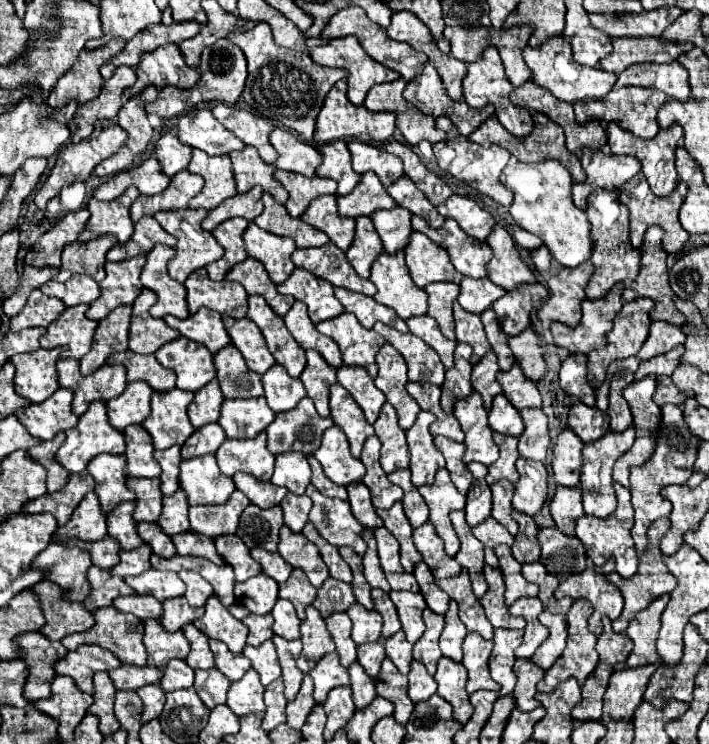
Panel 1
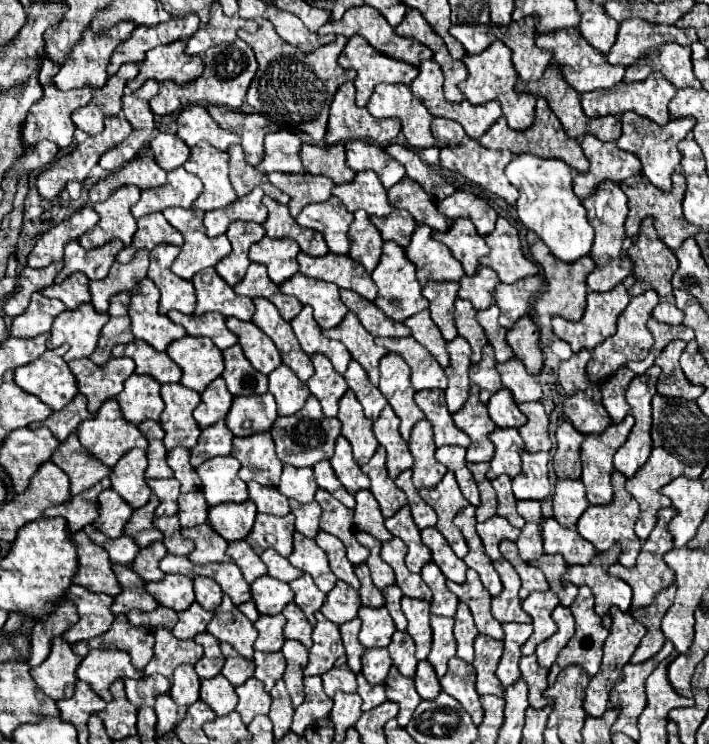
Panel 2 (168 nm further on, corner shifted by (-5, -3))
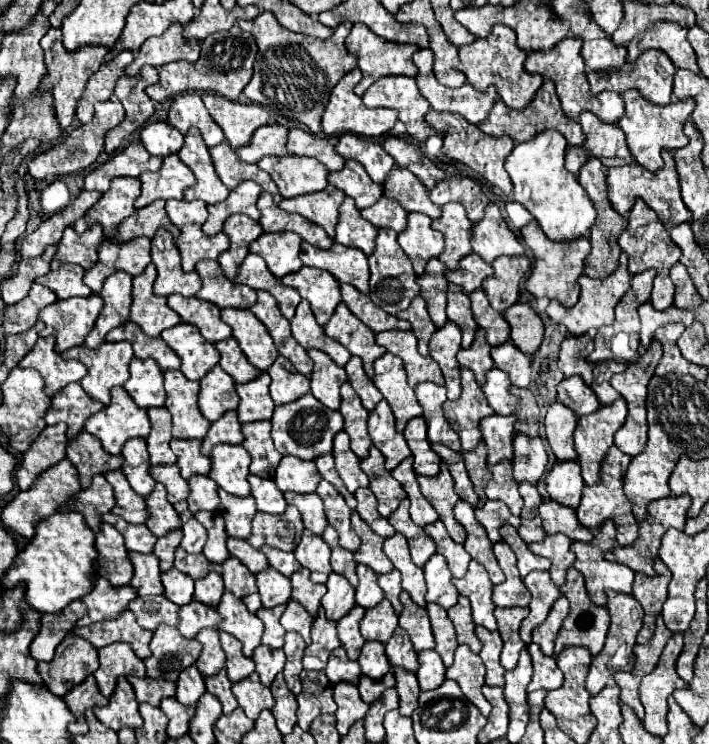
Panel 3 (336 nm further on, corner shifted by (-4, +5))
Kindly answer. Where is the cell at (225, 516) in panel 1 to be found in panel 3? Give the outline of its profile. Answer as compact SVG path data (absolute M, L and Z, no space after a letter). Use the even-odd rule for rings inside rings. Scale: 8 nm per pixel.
M219 490L219 498L221 498L219 514L223 514L227 534L233 536L233 538L247 540L251 536L253 516L257 512L253 496L239 498L239 496L227 494L225 490Z

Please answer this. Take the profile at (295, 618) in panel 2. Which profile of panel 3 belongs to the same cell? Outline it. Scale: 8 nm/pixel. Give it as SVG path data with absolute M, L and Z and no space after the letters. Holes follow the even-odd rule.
M293 598L287 602L287 608L281 616L281 626L287 630L287 632L297 632L303 636L305 644L311 644L311 638L309 638L309 632L311 632L311 624L313 624L313 616L299 604L295 602Z

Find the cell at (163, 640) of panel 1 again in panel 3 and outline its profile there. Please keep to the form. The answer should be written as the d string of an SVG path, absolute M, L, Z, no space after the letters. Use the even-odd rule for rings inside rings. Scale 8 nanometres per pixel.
M159 626L151 640L151 656L143 660L147 676L177 680L177 676L201 654L197 640L187 640L173 626Z

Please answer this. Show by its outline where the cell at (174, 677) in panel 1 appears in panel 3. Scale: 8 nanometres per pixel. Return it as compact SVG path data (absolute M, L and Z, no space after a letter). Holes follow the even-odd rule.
M189 666L187 670L183 670L183 674L179 674L175 698L177 698L181 704L195 706L197 700L199 700L199 696L201 696L203 692L205 692L205 682L203 682L203 676L201 676L201 672L197 670L197 666Z

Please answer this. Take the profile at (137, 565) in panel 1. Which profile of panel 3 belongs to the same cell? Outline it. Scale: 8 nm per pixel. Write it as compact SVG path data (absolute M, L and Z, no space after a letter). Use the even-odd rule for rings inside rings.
M171 530L157 540L153 554L161 560L161 572L167 572L167 570L173 568L175 548L179 546L179 540L181 540L181 530Z

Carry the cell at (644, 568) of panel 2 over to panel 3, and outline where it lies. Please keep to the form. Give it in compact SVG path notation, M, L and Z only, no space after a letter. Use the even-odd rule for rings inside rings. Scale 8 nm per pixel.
M667 496L667 498L659 498L655 502L651 502L647 506L647 518L639 522L639 538L631 544L631 546L615 546L613 550L609 550L605 554L605 558L609 562L619 562L619 564L625 564L629 566L633 572L643 572L647 576L653 576L657 574L655 568L653 568L653 562L657 558L657 550L659 550L659 544L661 544L661 538L663 534L669 530L669 528L677 528L677 530L683 530L685 528L685 520L687 520L687 510L691 506L691 500L689 496Z

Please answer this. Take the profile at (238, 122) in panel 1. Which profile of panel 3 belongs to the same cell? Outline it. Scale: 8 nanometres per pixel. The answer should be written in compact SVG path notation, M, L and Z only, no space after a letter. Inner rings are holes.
M203 94L201 98L211 118L225 132L225 138L233 150L247 146L253 132L269 122L269 112L257 104L245 106L217 94Z

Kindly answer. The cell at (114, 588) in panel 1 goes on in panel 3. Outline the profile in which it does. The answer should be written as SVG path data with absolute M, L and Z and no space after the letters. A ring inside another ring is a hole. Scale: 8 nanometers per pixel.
M129 552L131 564L133 564L133 578L131 586L137 590L137 596L149 596L149 594L163 594L163 586L159 580L159 558L155 554L139 554Z

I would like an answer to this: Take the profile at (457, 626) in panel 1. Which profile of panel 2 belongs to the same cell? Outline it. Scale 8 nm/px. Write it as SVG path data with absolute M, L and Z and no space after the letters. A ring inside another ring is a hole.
M458 604L458 612L454 616L456 624L454 624L454 638L458 642L458 658L466 660L466 662L474 662L474 638L478 636L478 630L474 626L472 614L468 610L466 604Z

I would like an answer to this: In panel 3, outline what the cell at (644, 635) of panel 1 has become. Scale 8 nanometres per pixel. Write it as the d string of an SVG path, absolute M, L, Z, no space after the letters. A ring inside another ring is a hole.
M655 558L655 570L657 576L649 578L645 574L635 574L633 582L633 598L643 606L645 618L643 618L643 628L637 634L637 644L647 644L655 632L655 620L661 614L661 606L667 598L667 586L671 580L671 572L665 568L665 564Z

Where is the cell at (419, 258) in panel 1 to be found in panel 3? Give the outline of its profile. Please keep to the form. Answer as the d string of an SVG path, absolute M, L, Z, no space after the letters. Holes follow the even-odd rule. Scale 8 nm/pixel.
M419 212L409 214L407 230L399 234L399 246L411 258L415 274L421 276L427 262L439 256L445 248L445 238L431 226L431 218Z

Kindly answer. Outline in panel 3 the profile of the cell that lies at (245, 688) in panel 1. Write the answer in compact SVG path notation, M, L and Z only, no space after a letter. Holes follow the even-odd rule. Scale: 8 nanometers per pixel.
M255 672L251 676L247 676L245 680L239 680L237 684L233 684L233 694L235 694L239 706L243 708L243 712L247 714L247 718L251 718L251 720L255 720L261 710L273 708L273 702L275 702L271 690L261 684L261 680Z

